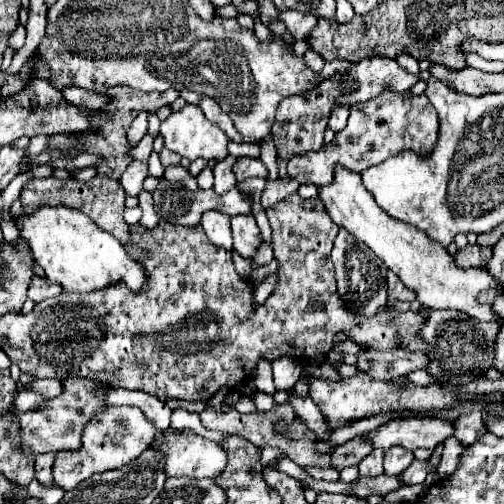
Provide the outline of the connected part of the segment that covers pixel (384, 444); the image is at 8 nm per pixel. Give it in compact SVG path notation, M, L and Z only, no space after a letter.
M404 418L404 420L390 420L376 430L360 434L364 442L372 448L390 450L394 444L404 446L408 450L428 448L432 450L434 444L444 442L444 438L452 436L452 422L440 418Z

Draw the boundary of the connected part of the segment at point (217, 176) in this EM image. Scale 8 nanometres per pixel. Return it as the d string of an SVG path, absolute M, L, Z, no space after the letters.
M226 156L224 160L218 160L214 164L214 168L212 168L214 170L214 186L212 186L212 190L216 194L224 194L224 192L228 192L230 188L236 186L236 176L232 172L234 162L236 162L234 156Z

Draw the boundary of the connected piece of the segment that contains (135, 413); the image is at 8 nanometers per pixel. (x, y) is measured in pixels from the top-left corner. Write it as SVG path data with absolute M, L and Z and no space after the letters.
M110 406L110 412L102 412L94 424L86 426L86 434L82 434L82 448L78 452L56 454L54 482L62 490L70 490L96 472L122 468L122 464L130 464L130 460L138 458L150 446L150 440L154 440L154 436L160 436L160 432L144 418L138 408Z

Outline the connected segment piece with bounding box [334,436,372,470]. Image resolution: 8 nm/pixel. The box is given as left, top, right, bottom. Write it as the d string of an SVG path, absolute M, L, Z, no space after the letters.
M356 436L356 438L348 440L346 444L342 444L340 448L334 450L334 468L342 470L350 464L358 464L362 460L362 456L366 456L370 450L372 448L366 446L366 444L360 444L360 440Z

